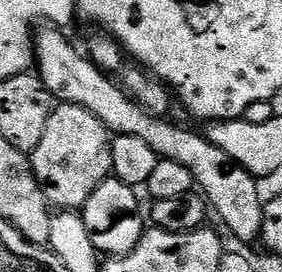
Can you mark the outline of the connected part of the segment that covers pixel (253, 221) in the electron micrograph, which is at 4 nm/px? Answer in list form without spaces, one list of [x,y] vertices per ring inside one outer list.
[[[43,27],[33,37],[33,61],[37,66],[37,76],[43,80],[56,102],[85,107],[85,111],[93,111],[93,115],[97,115],[97,119],[101,119],[112,134],[121,137],[137,135],[137,139],[145,139],[145,143],[153,147],[160,159],[181,163],[181,167],[186,167],[189,175],[193,175],[198,192],[207,198],[208,206],[214,216],[216,213],[223,220],[224,227],[239,241],[258,242],[265,201],[259,198],[260,182],[254,175],[229,159],[221,147],[213,147],[213,143],[209,143],[200,132],[197,134],[170,125],[163,121],[167,119],[162,116],[142,109],[116,82],[116,86],[111,82],[114,80],[86,52],[79,53],[78,47],[63,33],[66,32],[55,27]]]

